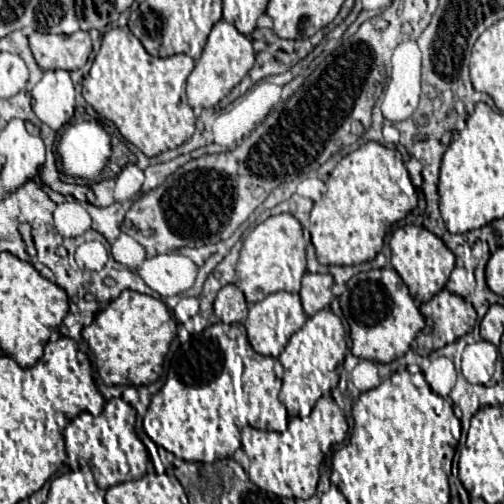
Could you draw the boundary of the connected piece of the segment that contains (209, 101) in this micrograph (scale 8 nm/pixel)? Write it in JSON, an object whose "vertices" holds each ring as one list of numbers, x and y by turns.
{"vertices":[[226,20,216,22,210,36,208,36,204,52,202,52,200,60,196,62,196,68,188,76,188,102,190,102,190,106,192,108,216,106,250,72,250,68,254,66,254,58,256,58,256,52,252,48,250,38,240,34,236,30,236,26,226,22]]}

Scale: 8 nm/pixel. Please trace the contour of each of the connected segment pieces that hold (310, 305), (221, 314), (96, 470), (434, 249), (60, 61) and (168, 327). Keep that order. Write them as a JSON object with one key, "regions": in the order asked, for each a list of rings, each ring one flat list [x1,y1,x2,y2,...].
{"regions":[[[310,272,304,274,300,298,302,298,304,312,308,316,332,304,332,300,336,298,332,292,332,286,334,286,334,278,330,274,310,274]],[[234,284,222,286,216,300,214,300,214,314,224,324,244,322,248,316,248,302,246,302,242,290]],[[122,398,108,400,103,413,98,417,85,412,79,414,69,422,63,432,71,469,74,470,74,462,82,458,84,462,81,464,90,467,96,484,102,490,142,477,146,473,149,457,146,447,135,433,135,421,135,409]],[[400,226,394,230,389,246,392,253,391,264,402,276,416,304,430,300,434,294,438,294,446,286,450,272,454,270,454,254,446,248,446,244,436,234,432,234,430,230,422,226]],[[34,32,28,36,30,50,42,70,76,70,82,68,92,52,92,42,88,32,74,32,70,36,64,34,40,34]],[[124,290,116,300,112,300,102,312,96,314,94,322,82,330,82,338,88,342,94,358,96,358,97,372,107,385,134,385,152,384,162,374,162,362,168,352,168,346,172,338,176,336,176,322,166,308,166,304,158,298,152,298,148,294]]]}

